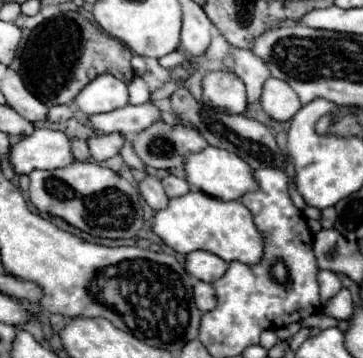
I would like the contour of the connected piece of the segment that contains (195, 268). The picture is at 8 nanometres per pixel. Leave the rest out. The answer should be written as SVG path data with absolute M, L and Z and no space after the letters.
M193 250L187 254L187 262L185 262L185 270L203 280L203 282L215 282L219 280L225 270L227 270L227 262L221 260L219 256L205 252L205 250Z

